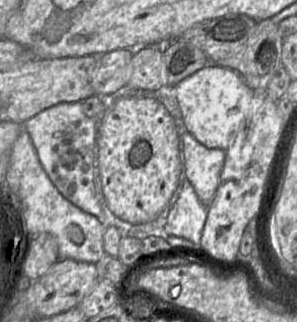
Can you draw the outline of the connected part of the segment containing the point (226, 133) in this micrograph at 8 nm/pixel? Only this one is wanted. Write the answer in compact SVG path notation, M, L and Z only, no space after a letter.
M208 63L174 87L187 130L205 147L226 151L253 97L250 87L236 71L215 63Z

